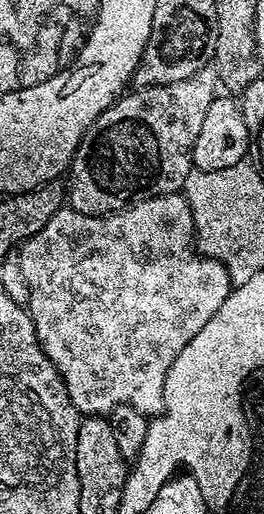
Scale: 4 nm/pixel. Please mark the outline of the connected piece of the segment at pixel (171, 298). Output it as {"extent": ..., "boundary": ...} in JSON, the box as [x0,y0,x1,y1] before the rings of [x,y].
{"extent":[17,193,233,417],"boundary":[[[183,193],[141,199],[128,205],[123,211],[115,211],[111,215],[86,215],[70,209],[58,211],[49,220],[49,225],[41,229],[41,233],[29,237],[18,248],[17,262],[27,286],[25,306],[31,312],[37,341],[49,357],[49,361],[53,361],[57,373],[65,381],[65,389],[73,405],[83,417],[110,416],[111,411],[117,405],[133,405],[133,409],[137,409],[142,415],[148,417],[160,414],[163,411],[163,390],[165,389],[165,377],[169,373],[169,365],[173,365],[173,361],[177,361],[177,353],[181,353],[181,349],[185,349],[185,345],[189,345],[189,341],[193,341],[193,337],[201,333],[209,317],[213,317],[213,313],[217,313],[217,309],[225,305],[225,297],[229,297],[233,286],[225,265],[221,265],[219,259],[210,259],[207,255],[199,254],[195,246],[193,213],[189,209],[187,196]]]}

